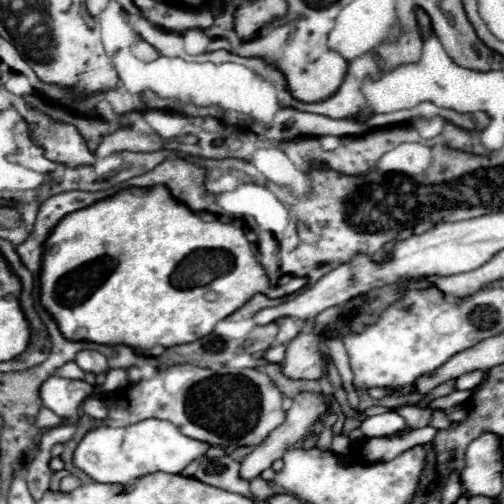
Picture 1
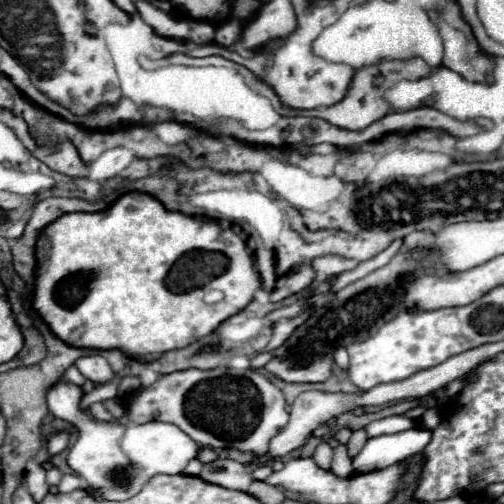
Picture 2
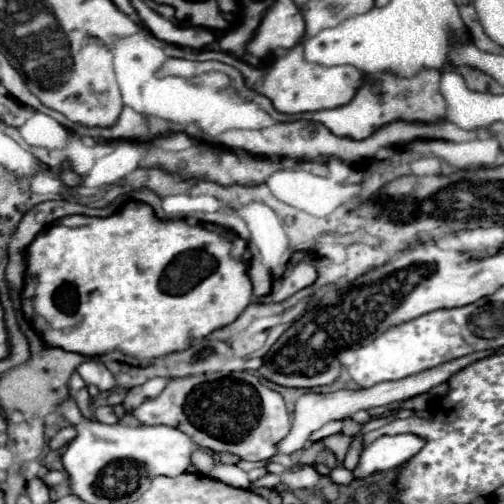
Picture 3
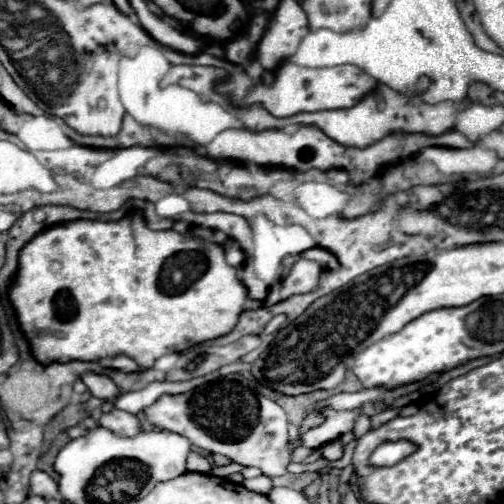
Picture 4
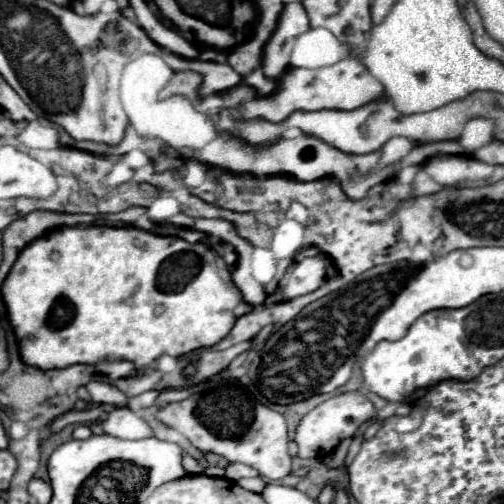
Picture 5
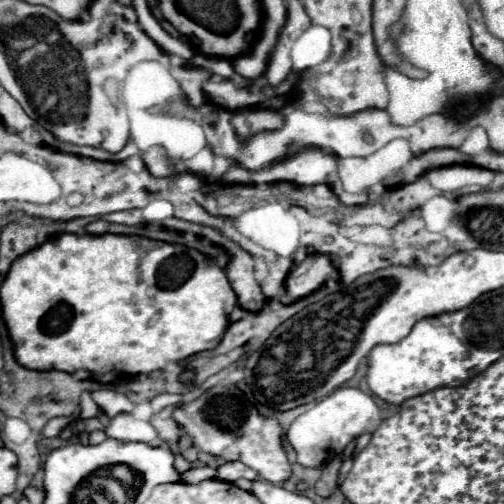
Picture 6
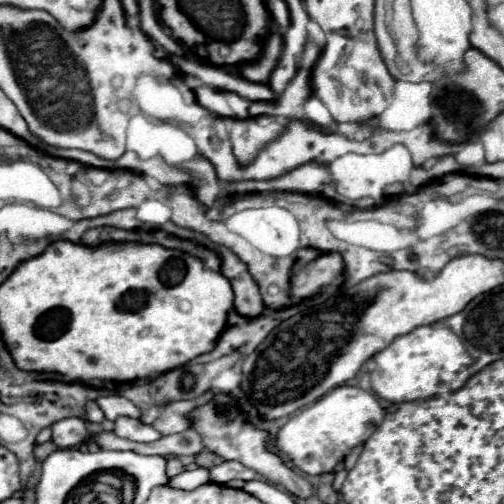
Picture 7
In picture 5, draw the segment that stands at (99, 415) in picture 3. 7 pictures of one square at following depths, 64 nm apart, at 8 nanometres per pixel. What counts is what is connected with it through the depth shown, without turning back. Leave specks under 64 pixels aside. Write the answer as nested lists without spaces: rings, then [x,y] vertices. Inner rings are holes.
[[[128,408],[112,410],[100,426],[106,434],[116,438],[126,438],[126,440],[140,440],[144,436],[152,436],[150,426]]]

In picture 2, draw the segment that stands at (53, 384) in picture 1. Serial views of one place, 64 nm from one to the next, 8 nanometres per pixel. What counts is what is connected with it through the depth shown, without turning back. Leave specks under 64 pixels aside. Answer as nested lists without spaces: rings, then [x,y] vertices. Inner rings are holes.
[[[60,378],[46,392],[48,410],[74,424],[80,432],[76,444],[70,448],[68,466],[86,480],[86,490],[106,498],[106,500],[128,500],[156,474],[182,474],[186,464],[198,456],[200,446],[168,422],[146,422],[120,426],[118,422],[96,422],[86,412],[80,410],[80,400],[84,392],[80,386]]]

